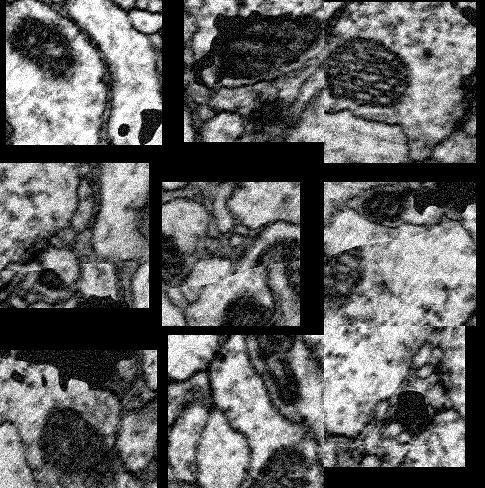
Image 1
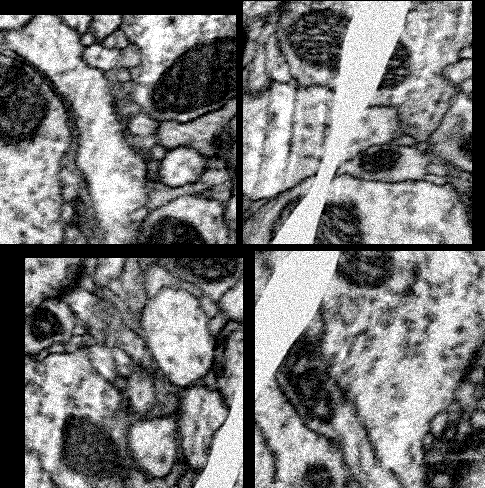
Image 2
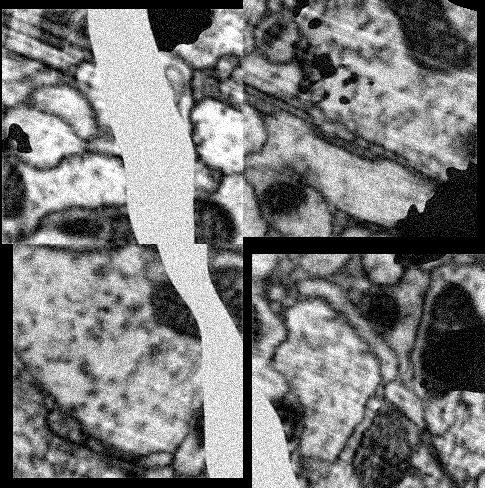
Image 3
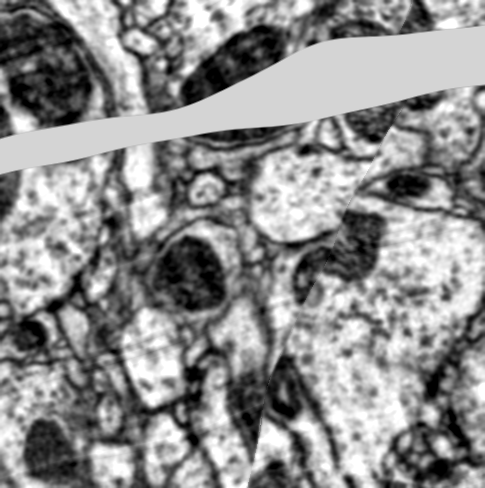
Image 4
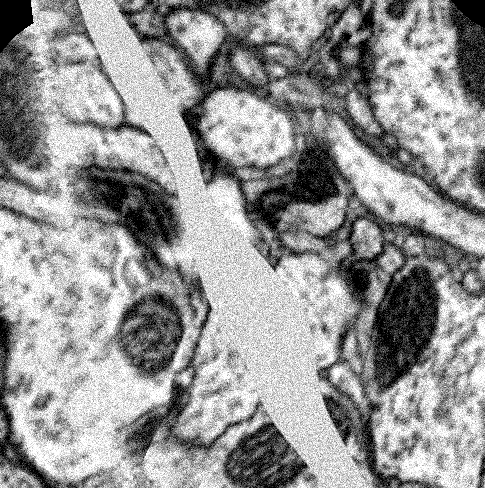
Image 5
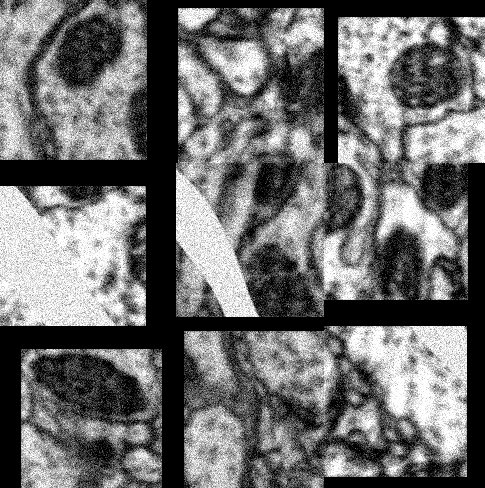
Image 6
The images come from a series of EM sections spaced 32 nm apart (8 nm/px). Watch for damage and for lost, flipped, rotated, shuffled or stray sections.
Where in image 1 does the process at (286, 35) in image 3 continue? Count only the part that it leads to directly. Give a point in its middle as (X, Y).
(53, 276)

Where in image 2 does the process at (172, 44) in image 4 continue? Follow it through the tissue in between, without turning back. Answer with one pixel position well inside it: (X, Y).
(131, 57)

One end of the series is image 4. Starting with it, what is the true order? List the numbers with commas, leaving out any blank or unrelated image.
4, 2, 5, 6, 1, 3

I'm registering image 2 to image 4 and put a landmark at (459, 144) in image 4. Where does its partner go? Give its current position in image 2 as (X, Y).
(426, 114)

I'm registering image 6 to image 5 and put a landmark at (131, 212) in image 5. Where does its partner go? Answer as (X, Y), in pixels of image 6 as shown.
(391, 293)

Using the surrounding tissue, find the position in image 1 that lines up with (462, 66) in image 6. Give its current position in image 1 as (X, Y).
(325, 64)

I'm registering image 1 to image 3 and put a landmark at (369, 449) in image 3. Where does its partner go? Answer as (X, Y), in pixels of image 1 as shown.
(371, 91)

